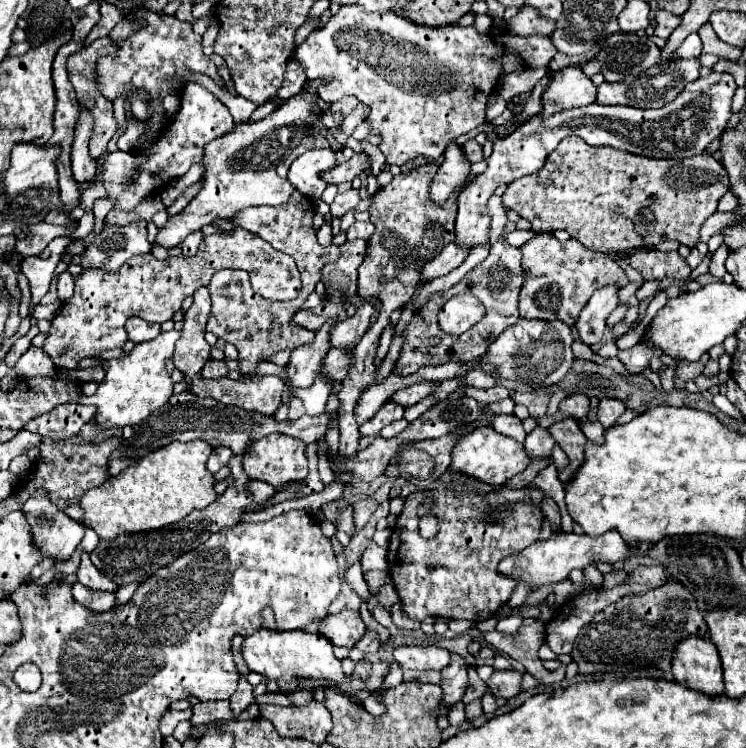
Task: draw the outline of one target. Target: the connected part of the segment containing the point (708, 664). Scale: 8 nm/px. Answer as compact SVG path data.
M694 635L682 641L672 659L672 675L676 683L696 689L708 697L724 693L718 651L710 639Z

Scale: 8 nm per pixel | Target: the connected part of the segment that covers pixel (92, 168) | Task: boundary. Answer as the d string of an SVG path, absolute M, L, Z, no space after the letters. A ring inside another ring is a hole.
M80 109L80 121L76 127L76 137L72 143L72 173L78 181L78 189L84 191L84 181L92 181L96 175L96 161L88 155L88 139L92 129L92 115L86 109Z

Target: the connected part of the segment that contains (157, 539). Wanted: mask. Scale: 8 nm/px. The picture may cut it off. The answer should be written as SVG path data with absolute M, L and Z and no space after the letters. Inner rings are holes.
M234 455L228 463L230 467L230 475L232 475L232 483L228 485L228 489L216 499L216 503L212 503L208 509L204 511L192 511L186 519L158 529L158 531L148 531L148 533L136 533L136 535L120 535L114 541L100 541L98 547L90 553L90 561L106 575L110 575L118 585L126 585L126 583L142 583L146 577L150 577L156 569L172 563L174 559L178 559L180 555L196 549L200 543L204 543L212 533L218 533L224 527L236 525L240 521L242 509L246 505L250 505L250 491L248 491L248 481L252 477L248 477L242 469L242 455Z

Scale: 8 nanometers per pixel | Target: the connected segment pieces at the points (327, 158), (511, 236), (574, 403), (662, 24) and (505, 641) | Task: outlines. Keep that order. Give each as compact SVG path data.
M312 149L292 163L288 179L304 197L318 201L322 191L326 189L322 173L334 167L336 167L336 155L332 149Z
M514 231L514 233L506 233L506 239L514 245L514 247L522 247L524 243L528 243L532 237L536 237L536 235L540 235L540 233L536 233L536 231Z
M574 393L574 395L566 397L566 399L560 403L560 411L570 413L570 415L574 415L576 419L586 417L586 415L588 415L588 409L590 409L590 403L588 403L588 397L584 397L584 393Z
M656 11L656 35L658 37L670 37L670 33L680 25L680 17L668 13L668 11Z
M534 621L530 625L520 625L520 629L514 635L504 635L494 630L492 633L484 633L484 639L504 651L506 655L510 655L512 659L520 661L524 665L524 669L538 679L538 683L542 685L560 685L564 681L564 671L546 671L542 667L542 661L538 657L538 649L544 643L544 625Z

